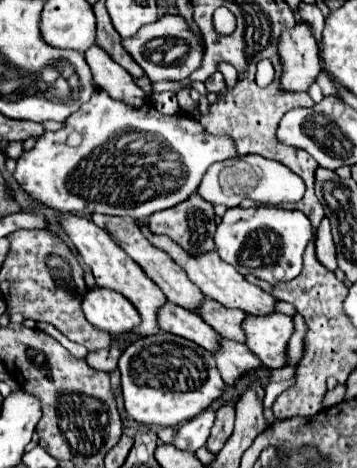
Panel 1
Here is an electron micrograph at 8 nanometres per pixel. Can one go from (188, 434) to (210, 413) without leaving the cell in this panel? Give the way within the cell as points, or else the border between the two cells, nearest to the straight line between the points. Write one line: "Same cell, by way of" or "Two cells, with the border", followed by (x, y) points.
Same cell, by way of (197, 422)

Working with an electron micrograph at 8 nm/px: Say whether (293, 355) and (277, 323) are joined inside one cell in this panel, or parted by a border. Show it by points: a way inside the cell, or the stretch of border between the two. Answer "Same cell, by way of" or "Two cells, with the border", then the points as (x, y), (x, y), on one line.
Two cells, with the border (287, 365), (285, 348), (288, 344), (288, 341), (290, 340), (290, 337), (292, 336), (292, 333), (294, 332), (294, 322), (292, 317)

